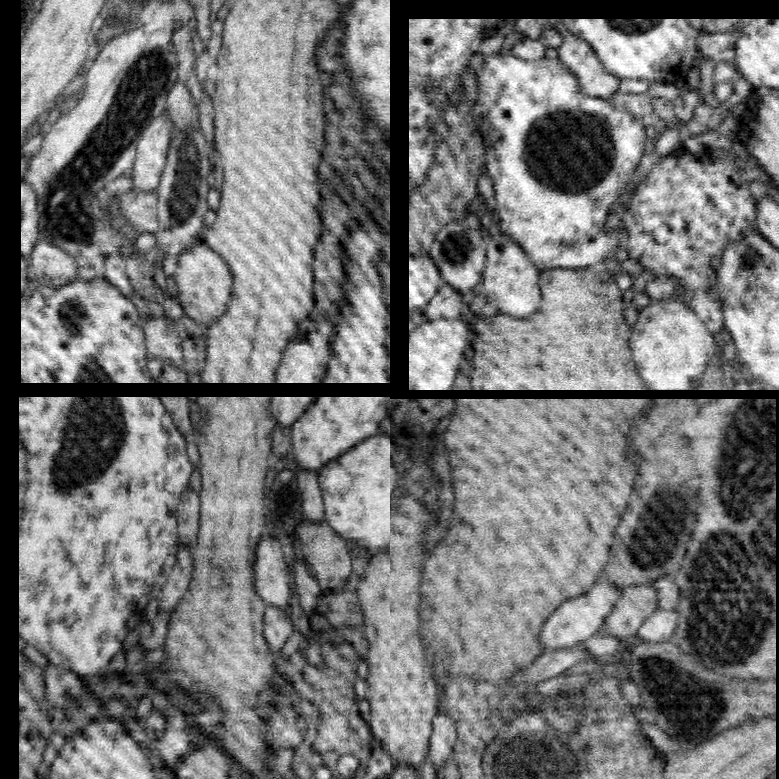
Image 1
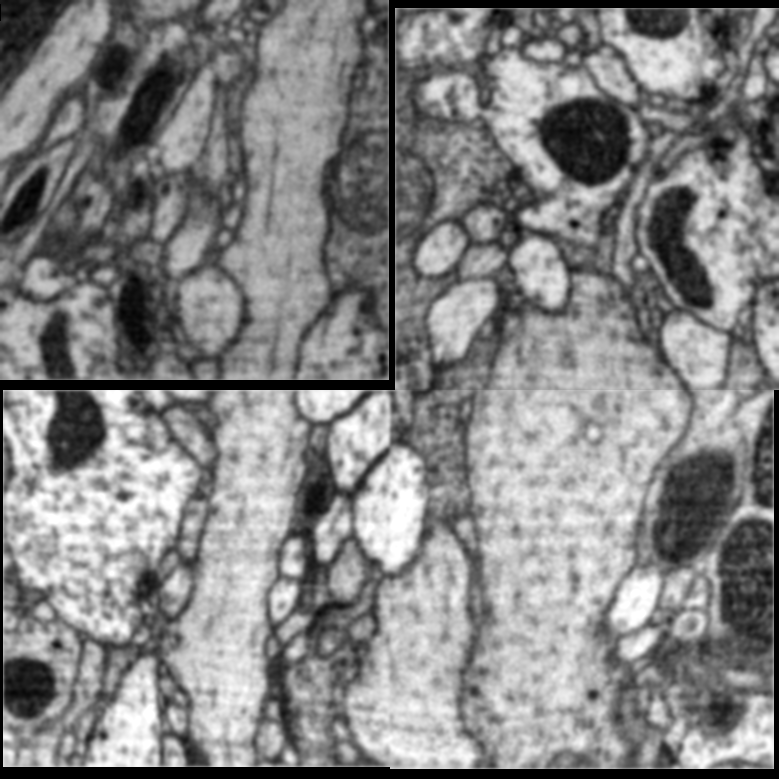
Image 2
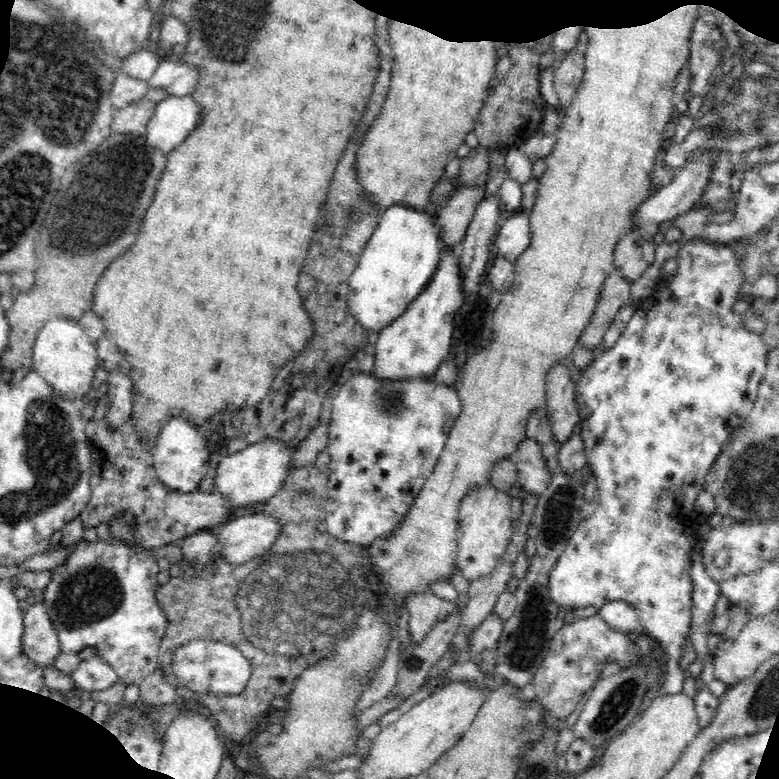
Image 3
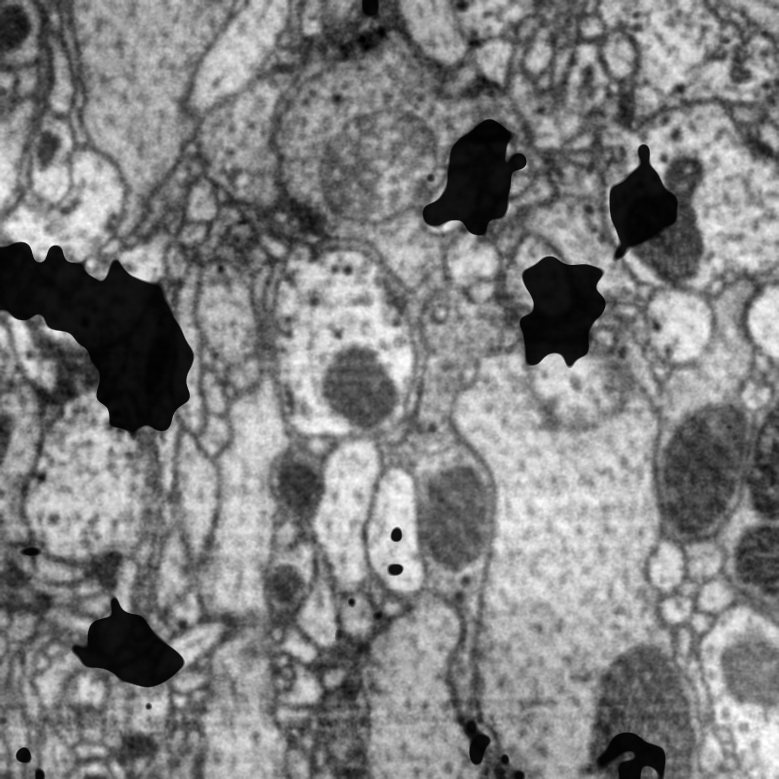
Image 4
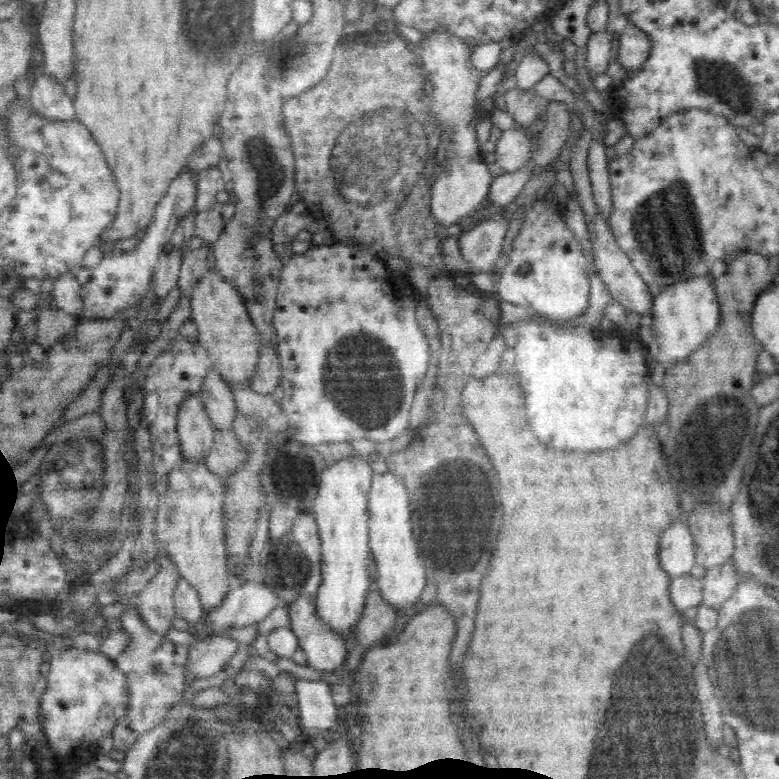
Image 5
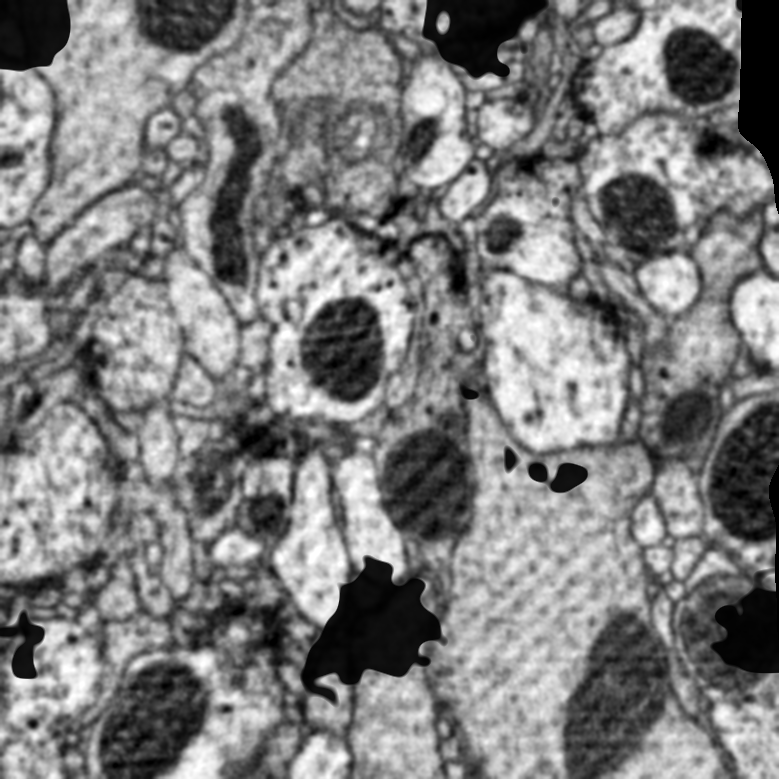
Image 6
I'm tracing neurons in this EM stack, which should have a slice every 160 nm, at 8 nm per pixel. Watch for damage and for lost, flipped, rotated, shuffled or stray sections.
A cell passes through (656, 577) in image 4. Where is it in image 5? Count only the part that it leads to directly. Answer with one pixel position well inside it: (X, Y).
(677, 552)

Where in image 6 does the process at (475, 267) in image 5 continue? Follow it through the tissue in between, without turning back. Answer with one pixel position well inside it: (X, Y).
(467, 192)

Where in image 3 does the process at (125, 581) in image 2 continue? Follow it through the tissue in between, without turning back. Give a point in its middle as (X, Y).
(658, 407)

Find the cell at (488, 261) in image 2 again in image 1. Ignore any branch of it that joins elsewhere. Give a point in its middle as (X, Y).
(446, 304)

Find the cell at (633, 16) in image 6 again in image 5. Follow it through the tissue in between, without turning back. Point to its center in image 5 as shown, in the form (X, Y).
(634, 47)

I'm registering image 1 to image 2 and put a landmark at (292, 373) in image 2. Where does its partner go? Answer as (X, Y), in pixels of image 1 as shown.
(276, 352)

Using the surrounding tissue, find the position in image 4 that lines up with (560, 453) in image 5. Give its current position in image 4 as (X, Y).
(560, 453)

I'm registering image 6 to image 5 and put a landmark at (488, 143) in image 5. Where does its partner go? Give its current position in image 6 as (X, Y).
(462, 129)

